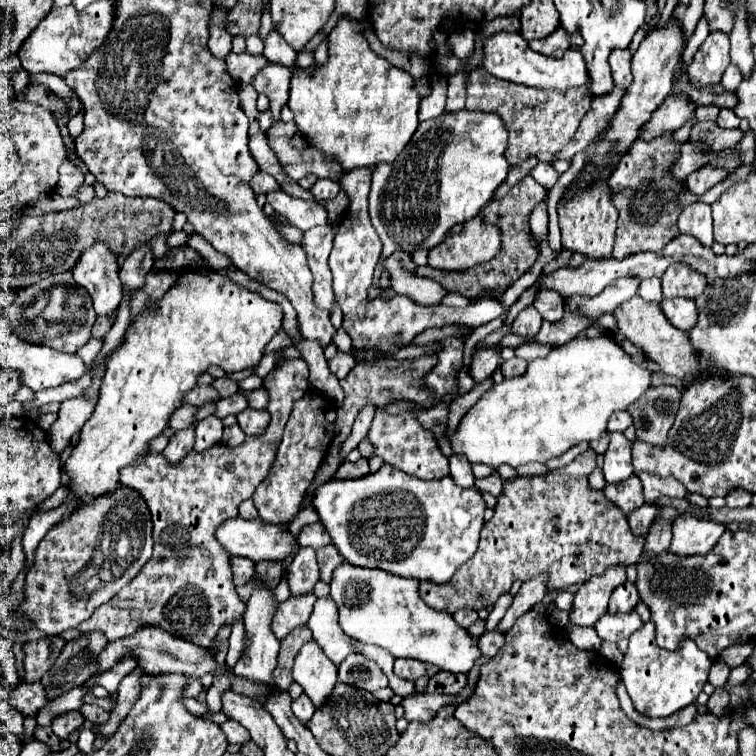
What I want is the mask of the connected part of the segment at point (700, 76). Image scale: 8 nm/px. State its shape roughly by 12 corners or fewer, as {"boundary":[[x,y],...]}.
{"boundary":[[710,32],[688,66],[690,84],[720,82],[728,34]]}

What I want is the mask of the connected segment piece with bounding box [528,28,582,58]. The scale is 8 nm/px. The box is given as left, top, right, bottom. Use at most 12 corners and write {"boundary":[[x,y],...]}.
{"boundary":[[558,28],[528,46],[546,56],[560,58],[568,48],[582,44],[578,34]]}

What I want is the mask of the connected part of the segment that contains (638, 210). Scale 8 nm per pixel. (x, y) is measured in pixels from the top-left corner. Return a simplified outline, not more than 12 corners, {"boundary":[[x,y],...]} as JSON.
{"boundary":[[672,134],[634,142],[608,184],[618,208],[612,256],[678,236]]}

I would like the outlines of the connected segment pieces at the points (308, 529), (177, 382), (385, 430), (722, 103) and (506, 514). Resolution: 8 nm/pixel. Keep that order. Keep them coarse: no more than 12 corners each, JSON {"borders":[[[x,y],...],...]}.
{"borders":[[[314,522],[300,530],[302,546],[330,544],[324,524]],[[186,272],[132,320],[66,460],[120,486],[210,364],[256,368],[282,306]],[[376,410],[372,456],[422,480],[448,476],[448,458],[416,414]],[[694,86],[684,92],[698,104],[716,104],[734,108],[734,92],[726,94],[698,94]],[[596,452],[504,480],[436,610],[488,608],[514,580],[568,590],[636,564],[646,536],[588,486]]]}

